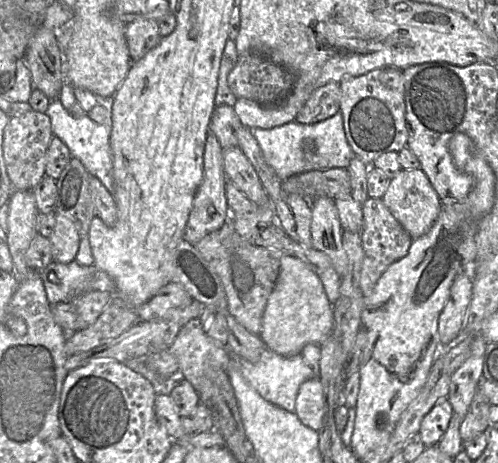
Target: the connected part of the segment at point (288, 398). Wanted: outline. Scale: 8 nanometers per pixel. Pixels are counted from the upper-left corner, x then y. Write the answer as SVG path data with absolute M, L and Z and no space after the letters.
M306 344L301 353L295 356L282 356L269 348L261 355L256 363L251 363L243 358L230 353L242 376L265 400L289 412L295 412L296 396L300 385L306 380L320 376L319 360L320 345Z

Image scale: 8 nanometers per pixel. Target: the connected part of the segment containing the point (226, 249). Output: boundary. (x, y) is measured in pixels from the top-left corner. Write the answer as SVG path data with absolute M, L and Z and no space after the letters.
M231 217L219 230L206 235L194 246L219 277L226 294L230 314L250 333L260 336L262 317L268 298L276 284L280 260L284 252L278 249L259 247L251 241L245 240L234 229Z

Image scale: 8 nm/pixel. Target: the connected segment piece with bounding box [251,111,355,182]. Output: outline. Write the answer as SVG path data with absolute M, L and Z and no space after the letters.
M338 111L332 117L314 124L296 121L271 129L251 128L265 161L284 182L290 176L310 170L347 168L355 156L345 136L343 115Z

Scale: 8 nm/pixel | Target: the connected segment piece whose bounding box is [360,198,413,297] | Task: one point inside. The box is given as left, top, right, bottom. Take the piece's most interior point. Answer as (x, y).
(384, 241)

